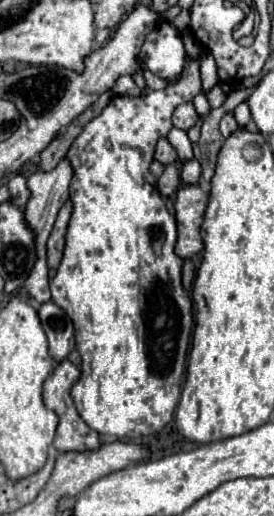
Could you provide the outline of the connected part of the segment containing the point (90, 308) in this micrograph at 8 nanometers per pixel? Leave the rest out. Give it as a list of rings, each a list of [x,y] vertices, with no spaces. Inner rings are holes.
[[[199,59],[189,63],[177,85],[147,95],[115,95],[107,107],[91,119],[67,151],[73,167],[69,197],[73,213],[69,219],[65,249],[57,275],[51,281],[51,301],[71,317],[75,325],[77,351],[81,353],[81,379],[71,395],[81,419],[101,435],[143,437],[163,429],[171,419],[181,395],[189,337],[193,329],[193,303],[181,285],[183,259],[175,255],[177,223],[157,191],[157,179],[149,171],[159,137],[171,131],[171,115],[177,105],[193,101],[201,93]]]

